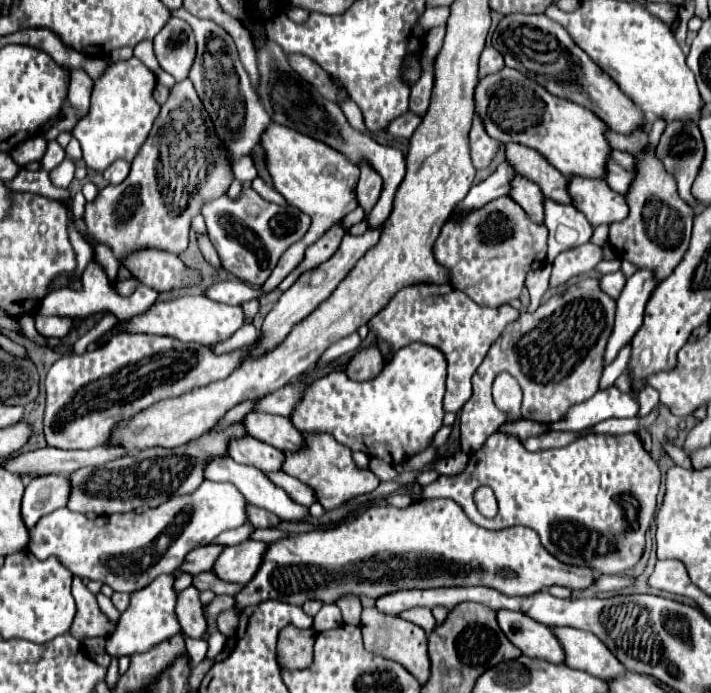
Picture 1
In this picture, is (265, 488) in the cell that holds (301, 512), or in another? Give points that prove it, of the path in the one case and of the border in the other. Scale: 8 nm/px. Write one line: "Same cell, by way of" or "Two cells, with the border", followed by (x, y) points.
Same cell, by way of (279, 505)

